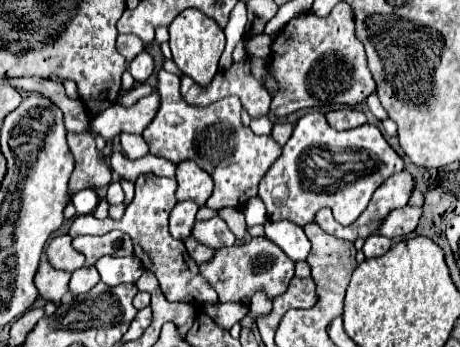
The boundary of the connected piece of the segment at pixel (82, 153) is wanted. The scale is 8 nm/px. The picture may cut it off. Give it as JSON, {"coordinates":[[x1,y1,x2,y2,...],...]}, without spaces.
{"coordinates":[[68,133,68,145,76,159,76,169,70,177,70,197,88,187,102,187,110,183,110,169,96,151,94,137,90,133]]}

